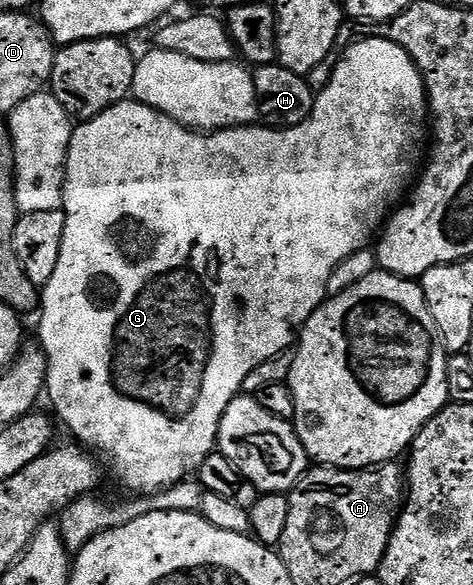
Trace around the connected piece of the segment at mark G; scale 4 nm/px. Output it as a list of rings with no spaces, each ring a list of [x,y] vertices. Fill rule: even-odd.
[[[377,35],[377,37],[366,36],[363,43],[354,43],[342,53],[345,54],[342,55],[341,62],[338,60],[334,64],[333,74],[327,83],[327,87],[316,94],[313,110],[309,118],[290,129],[278,129],[276,127],[266,127],[261,123],[254,123],[252,125],[234,125],[228,129],[219,129],[210,133],[194,131],[185,125],[180,125],[175,119],[147,107],[142,101],[136,99],[120,101],[118,105],[113,105],[107,111],[95,115],[90,121],[80,122],[74,128],[69,140],[67,159],[65,160],[65,200],[63,202],[65,230],[63,231],[63,247],[59,251],[59,263],[55,267],[55,275],[51,275],[51,279],[39,293],[39,314],[41,313],[41,338],[39,338],[39,344],[47,359],[45,393],[47,394],[47,401],[49,397],[54,411],[57,412],[58,418],[56,417],[56,420],[58,422],[61,420],[78,437],[76,440],[82,446],[88,447],[94,454],[102,453],[109,460],[114,475],[130,489],[130,494],[160,493],[161,490],[169,489],[172,485],[179,485],[182,481],[192,478],[196,474],[197,470],[201,468],[203,459],[207,459],[210,453],[214,452],[217,443],[217,432],[221,426],[223,415],[229,404],[242,392],[247,375],[259,367],[260,364],[263,364],[264,361],[279,356],[294,344],[295,334],[300,330],[301,326],[308,322],[310,315],[315,310],[322,308],[327,297],[329,280],[337,266],[341,265],[351,255],[355,255],[361,249],[366,248],[378,236],[379,230],[387,220],[387,214],[406,196],[407,190],[414,184],[415,178],[418,176],[419,166],[423,161],[421,148],[424,145],[426,148],[427,145],[427,98],[425,96],[425,84],[420,71],[417,70],[416,63],[411,59],[411,55],[407,55],[407,51],[403,51],[403,47],[391,43],[383,35]]]

